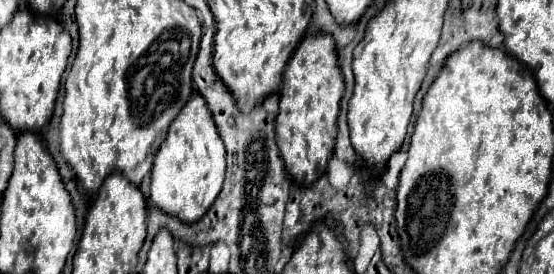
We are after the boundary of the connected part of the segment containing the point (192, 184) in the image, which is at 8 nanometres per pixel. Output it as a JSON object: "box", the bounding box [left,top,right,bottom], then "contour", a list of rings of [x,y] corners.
{"box":[149,95,225,223],"contour":[[[193,95],[189,103],[181,109],[177,119],[171,123],[165,143],[155,155],[151,183],[149,183],[149,203],[183,223],[195,223],[217,199],[225,177],[225,147],[213,123],[213,117],[201,95]]]}

